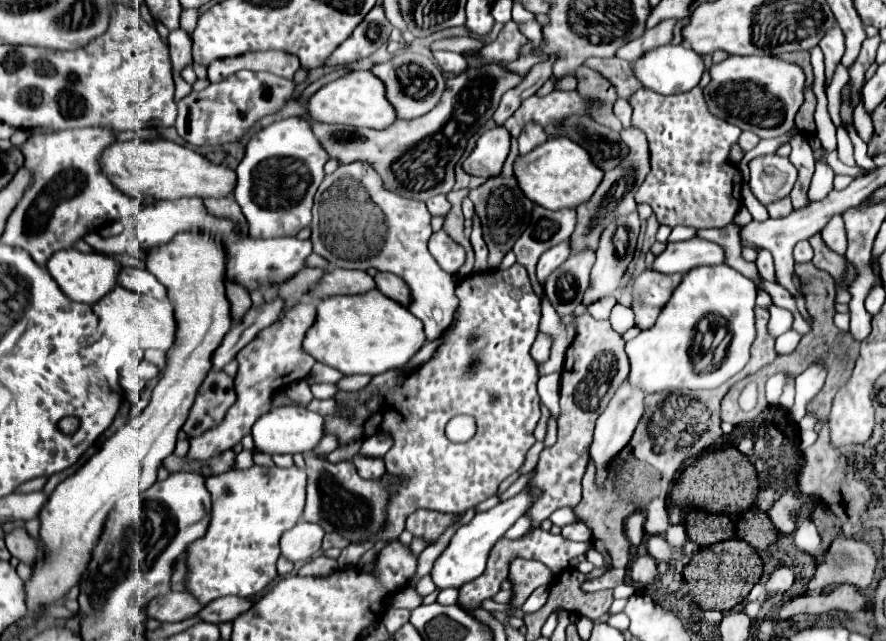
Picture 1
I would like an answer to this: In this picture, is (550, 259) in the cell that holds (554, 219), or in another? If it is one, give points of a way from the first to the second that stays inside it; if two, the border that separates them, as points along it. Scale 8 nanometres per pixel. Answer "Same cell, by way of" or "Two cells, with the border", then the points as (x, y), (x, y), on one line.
Two cells, with the border (543, 285), (538, 282), (536, 274), (540, 256), (552, 246), (556, 246), (556, 244), (564, 242), (564, 240), (569, 241)

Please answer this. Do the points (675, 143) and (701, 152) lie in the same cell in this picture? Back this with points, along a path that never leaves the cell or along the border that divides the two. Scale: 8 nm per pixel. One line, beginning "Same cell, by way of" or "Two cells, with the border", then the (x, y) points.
Same cell, by way of (688, 149)

